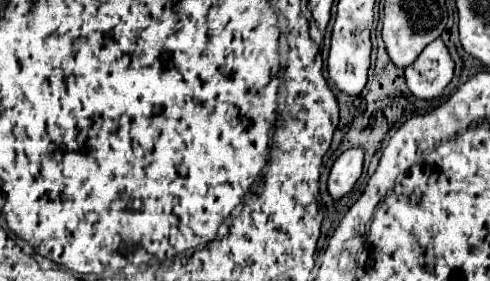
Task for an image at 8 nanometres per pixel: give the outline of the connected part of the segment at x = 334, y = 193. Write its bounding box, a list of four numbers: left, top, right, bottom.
[329,147,363,201]

